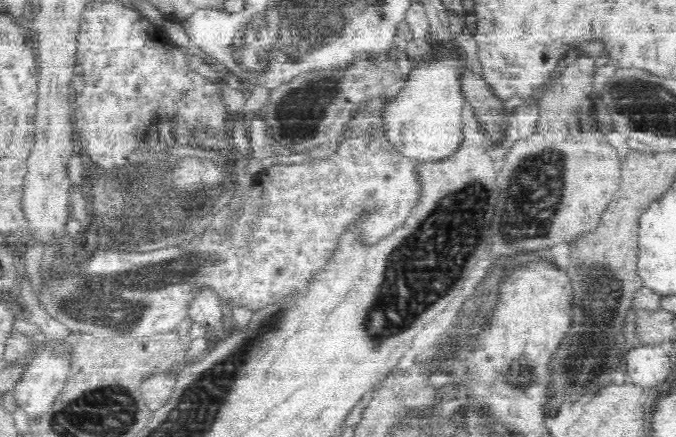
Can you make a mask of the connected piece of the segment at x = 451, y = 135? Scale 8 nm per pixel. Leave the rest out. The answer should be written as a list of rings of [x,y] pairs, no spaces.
[[[457,49],[441,60],[415,64],[406,88],[391,99],[387,107],[386,136],[398,152],[420,162],[442,162],[452,158],[462,146],[462,110],[466,100],[459,91],[457,74],[464,67]]]

